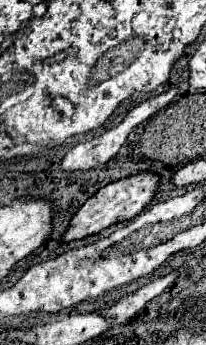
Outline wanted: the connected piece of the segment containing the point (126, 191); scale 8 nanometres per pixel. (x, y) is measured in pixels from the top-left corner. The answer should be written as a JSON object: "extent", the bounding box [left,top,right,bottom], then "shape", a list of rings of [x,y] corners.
{"extent":[63,172,161,242],"shape":[[[137,172],[137,174],[131,174],[127,178],[121,178],[121,180],[115,180],[111,184],[107,184],[105,188],[97,190],[79,210],[77,214],[73,216],[71,220],[71,226],[69,230],[65,232],[63,236],[63,242],[71,242],[71,240],[77,240],[77,238],[85,238],[89,234],[97,234],[101,232],[103,228],[111,226],[111,224],[117,224],[117,222],[125,222],[125,220],[131,220],[135,218],[137,214],[141,214],[145,210],[145,206],[155,198],[157,190],[159,190],[159,182],[161,182],[161,176],[155,174],[155,172]]]}

